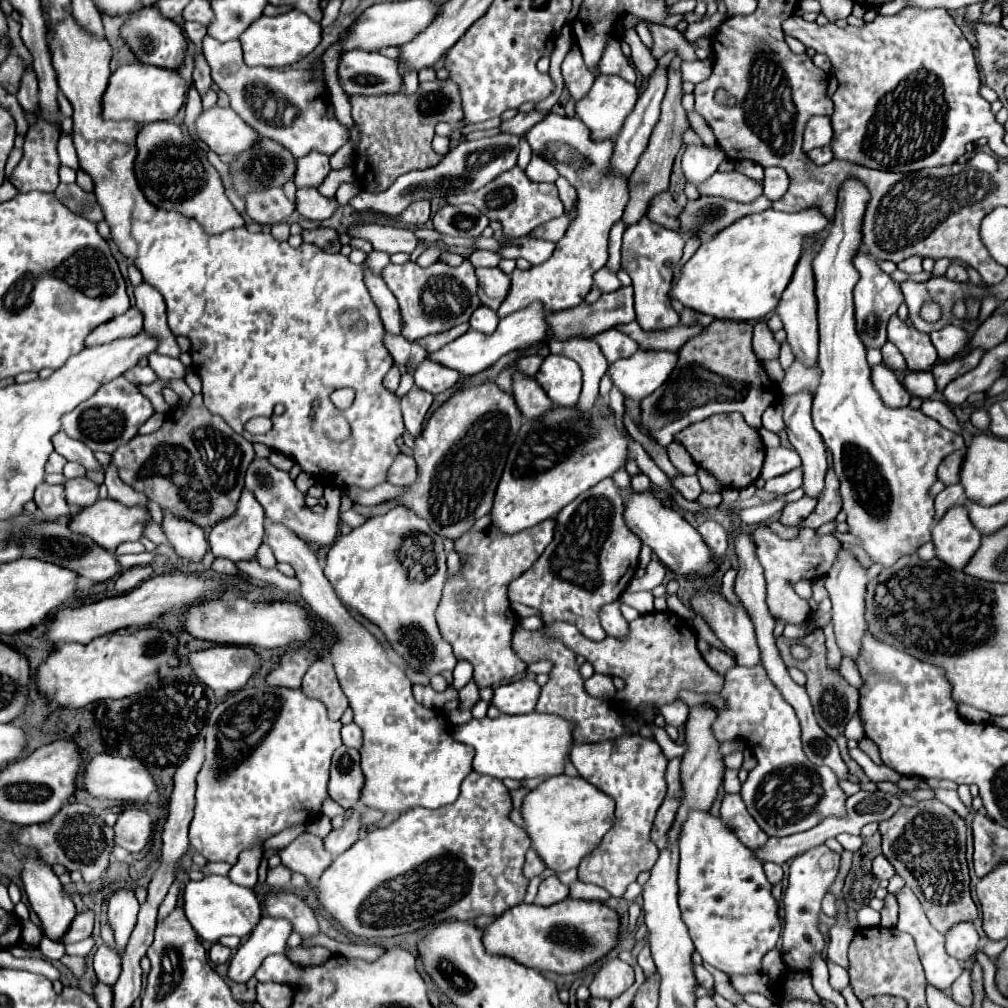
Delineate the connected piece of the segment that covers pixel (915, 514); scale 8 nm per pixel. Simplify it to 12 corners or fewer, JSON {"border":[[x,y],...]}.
{"border":[[838,190],[812,268],[820,386],[848,532],[884,568],[930,542],[964,448],[882,404],[854,326],[870,190]]}

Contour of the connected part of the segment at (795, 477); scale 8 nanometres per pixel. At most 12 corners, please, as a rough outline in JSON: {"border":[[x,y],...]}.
{"border":[[802,468],[766,482],[764,490],[788,494],[802,486]]}

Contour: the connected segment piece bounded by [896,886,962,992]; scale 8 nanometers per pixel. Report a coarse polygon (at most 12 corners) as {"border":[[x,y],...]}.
{"border":[[906,886],[896,928],[914,938],[928,982],[948,992],[962,974],[944,936]]}

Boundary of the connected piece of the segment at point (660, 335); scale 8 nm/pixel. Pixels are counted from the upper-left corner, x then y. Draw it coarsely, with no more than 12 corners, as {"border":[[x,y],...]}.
{"border":[[638,322],[620,326],[642,350],[680,350],[702,326],[678,324],[646,332]]}

